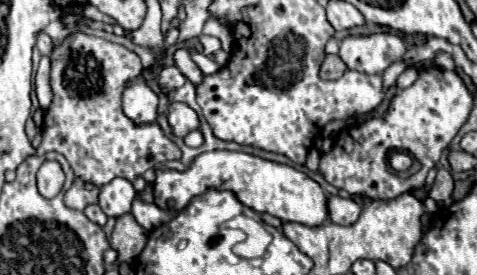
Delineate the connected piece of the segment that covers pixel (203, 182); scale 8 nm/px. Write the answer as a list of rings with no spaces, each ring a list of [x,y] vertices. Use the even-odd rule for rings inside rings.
[[[238,151],[200,153],[186,167],[186,171],[158,169],[156,181],[154,181],[154,203],[160,209],[182,211],[188,207],[192,197],[206,193],[206,189],[220,189],[220,191],[228,189],[238,197],[242,205],[258,213],[270,213],[282,221],[296,221],[296,223],[314,227],[328,217],[326,195],[316,181],[296,171],[294,167],[272,163],[256,155],[238,153]]]

